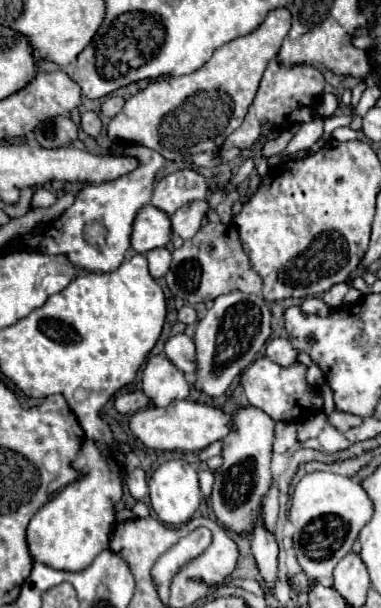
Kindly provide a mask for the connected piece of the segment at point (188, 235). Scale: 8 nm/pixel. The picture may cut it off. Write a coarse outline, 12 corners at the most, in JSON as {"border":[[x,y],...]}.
{"border":[[192,201],[170,217],[172,233],[192,239],[208,211],[206,201]]}

